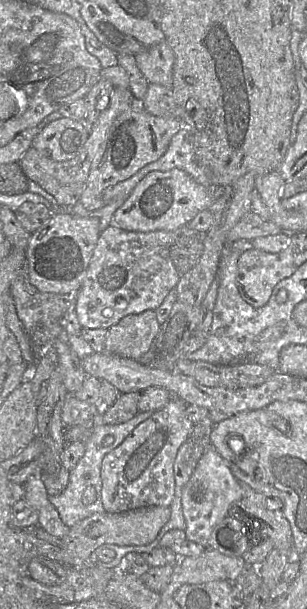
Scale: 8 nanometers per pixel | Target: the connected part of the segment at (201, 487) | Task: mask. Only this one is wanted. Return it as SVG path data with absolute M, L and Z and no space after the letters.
M207 444L186 484L182 487L181 504L185 518L186 540L208 548L214 527L228 516L229 507L242 497L241 483L217 450Z

